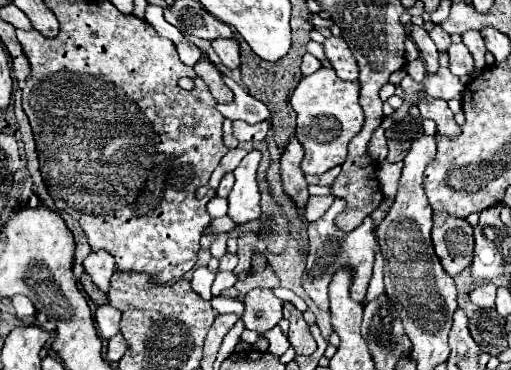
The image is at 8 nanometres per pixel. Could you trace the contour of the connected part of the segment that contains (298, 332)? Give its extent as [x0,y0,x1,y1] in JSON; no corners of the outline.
[284,302,316,354]

